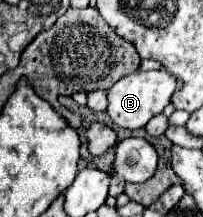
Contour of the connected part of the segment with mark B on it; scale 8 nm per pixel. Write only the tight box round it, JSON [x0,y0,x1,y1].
[106,69,176,131]

